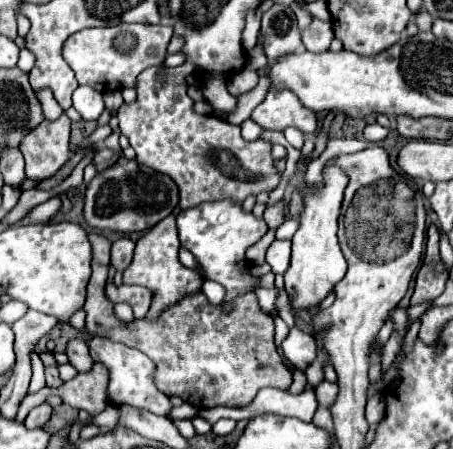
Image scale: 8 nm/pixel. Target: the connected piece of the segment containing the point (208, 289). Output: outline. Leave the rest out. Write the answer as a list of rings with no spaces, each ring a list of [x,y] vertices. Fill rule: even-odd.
[[[204,280],[201,290],[212,305],[221,304],[226,294],[225,288],[222,285],[210,280]]]

